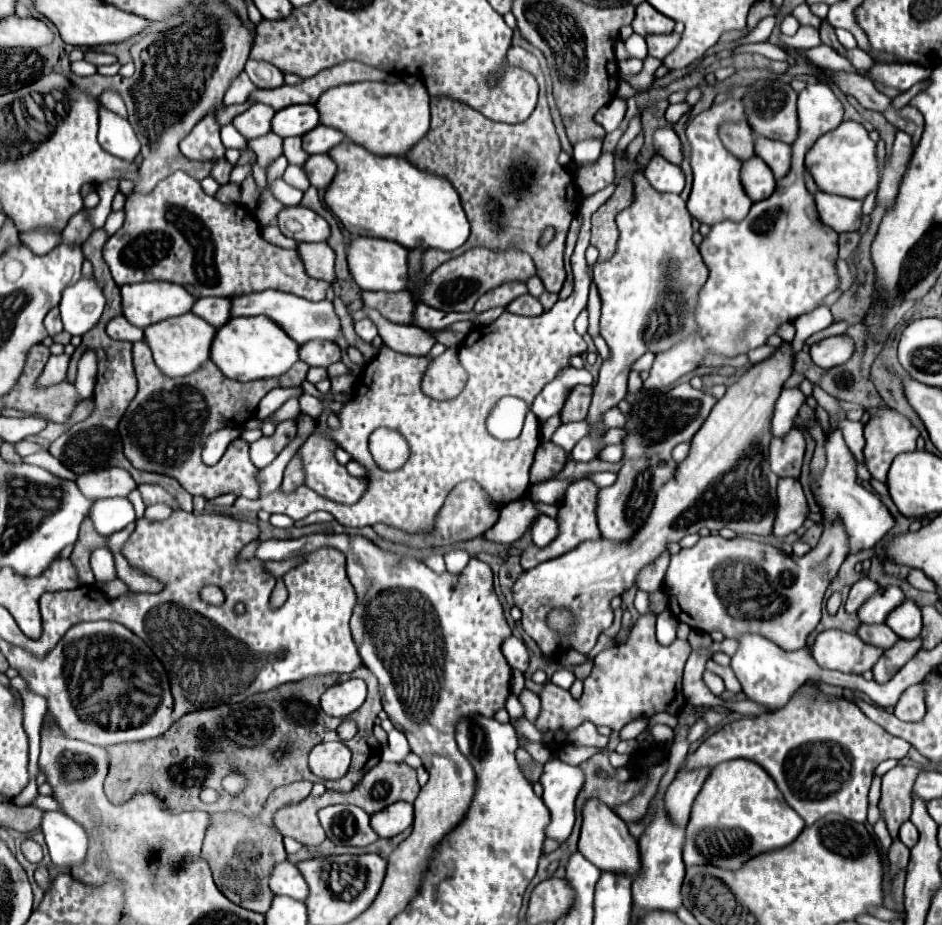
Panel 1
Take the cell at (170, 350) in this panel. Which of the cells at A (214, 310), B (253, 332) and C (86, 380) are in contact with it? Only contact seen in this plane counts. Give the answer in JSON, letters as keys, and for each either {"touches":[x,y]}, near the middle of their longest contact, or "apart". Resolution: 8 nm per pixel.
{"A":{"touches":[204,319]},"B":{"touches":[211,344]},"C":"apart"}

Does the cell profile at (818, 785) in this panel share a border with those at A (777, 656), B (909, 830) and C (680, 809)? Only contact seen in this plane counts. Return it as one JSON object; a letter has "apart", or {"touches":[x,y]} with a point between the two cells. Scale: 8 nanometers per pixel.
{"A":{"touches":[785,704]},"B":"apart","C":{"touches":[694,769]}}

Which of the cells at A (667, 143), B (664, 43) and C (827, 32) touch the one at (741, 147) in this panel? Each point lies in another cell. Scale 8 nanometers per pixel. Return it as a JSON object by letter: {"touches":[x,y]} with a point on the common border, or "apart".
{"A":"apart","B":"apart","C":"apart"}

